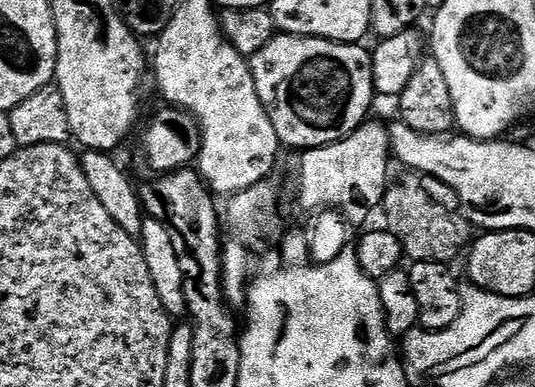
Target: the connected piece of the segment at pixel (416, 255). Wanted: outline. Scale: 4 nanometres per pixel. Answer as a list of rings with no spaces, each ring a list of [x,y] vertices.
[[[404,172],[397,182],[395,179],[384,191],[383,210],[388,217],[387,229],[398,236],[405,255],[412,262],[455,263],[455,258],[465,253],[474,234],[472,223],[460,208],[458,196],[429,174]]]

